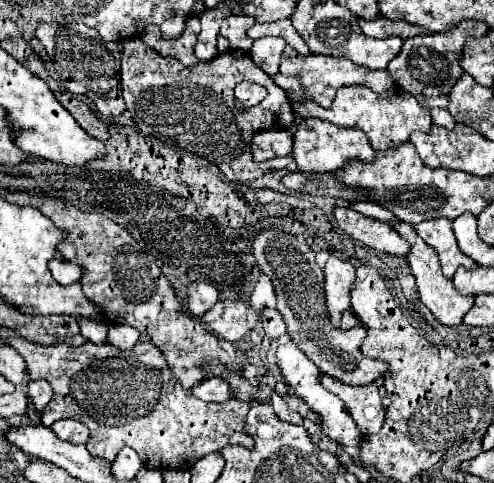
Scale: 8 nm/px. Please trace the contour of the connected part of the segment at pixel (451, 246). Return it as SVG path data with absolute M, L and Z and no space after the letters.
M441 217L441 219L423 221L423 223L415 225L415 231L427 245L431 245L437 251L443 275L447 279L451 279L459 267L475 269L475 261L471 261L471 257L463 257L463 253L459 253L449 219Z

